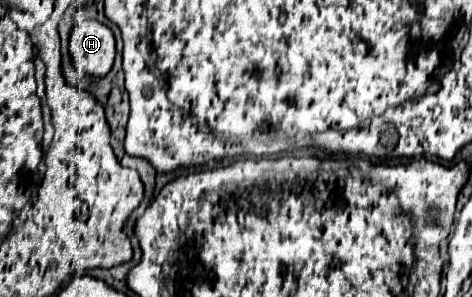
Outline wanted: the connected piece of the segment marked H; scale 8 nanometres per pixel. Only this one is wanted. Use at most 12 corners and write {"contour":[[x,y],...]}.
{"contour":[[99,20],[71,30],[73,64],[105,76],[115,36]]}

